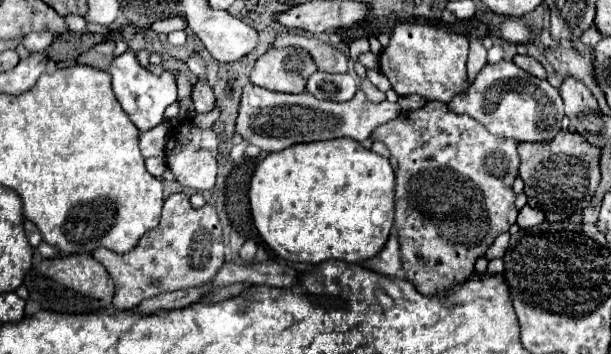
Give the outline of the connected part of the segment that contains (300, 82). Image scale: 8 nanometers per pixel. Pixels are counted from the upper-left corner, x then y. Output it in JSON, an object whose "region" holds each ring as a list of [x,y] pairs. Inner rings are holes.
{"region":[[[302,48],[268,50],[262,54],[250,74],[250,82],[276,92],[300,94],[306,90],[306,80],[316,72],[316,66],[308,52]]]}

